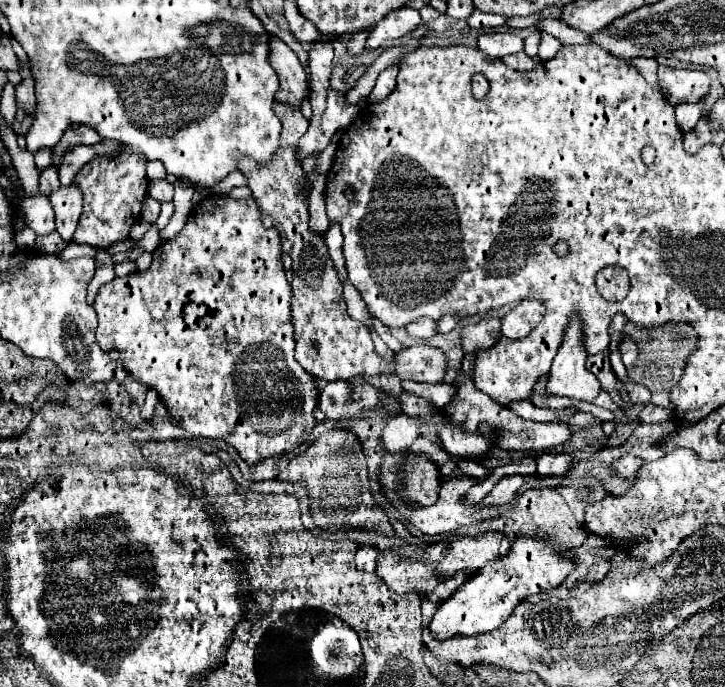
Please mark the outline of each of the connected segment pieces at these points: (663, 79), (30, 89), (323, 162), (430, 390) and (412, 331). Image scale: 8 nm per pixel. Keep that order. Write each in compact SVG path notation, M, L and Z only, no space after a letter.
M659 65L659 85L669 95L671 105L691 103L707 93L709 77L703 71L687 71Z
M21 79L19 85L15 85L15 99L17 99L17 107L23 107L25 111L33 111L37 97L35 97L35 83L33 79Z
M331 143L329 147L325 147L323 151L321 151L321 157L319 157L319 163L317 163L317 167L319 167L319 171L321 173L327 173L329 171L329 167L331 167L331 163L333 163L333 157L335 157L335 145Z
M401 381L403 389L415 395L423 395L427 401L433 401L435 407L443 407L451 401L455 389L449 383L439 383L439 385L427 385L427 383L413 383L413 381Z
M417 319L417 321L407 325L407 331L409 331L409 335L429 339L429 337L437 335L437 321L433 321L433 319Z

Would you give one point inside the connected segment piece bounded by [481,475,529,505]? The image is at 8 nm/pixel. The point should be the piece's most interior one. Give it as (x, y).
(504, 491)

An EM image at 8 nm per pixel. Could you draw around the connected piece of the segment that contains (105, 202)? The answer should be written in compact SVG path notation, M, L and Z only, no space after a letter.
M123 149L121 155L115 157L95 157L81 167L75 175L83 191L83 213L77 223L77 231L73 235L75 243L109 247L117 241L129 239L131 227L141 217L141 205L147 197L147 173L145 173L147 157L141 153L133 153L131 149Z

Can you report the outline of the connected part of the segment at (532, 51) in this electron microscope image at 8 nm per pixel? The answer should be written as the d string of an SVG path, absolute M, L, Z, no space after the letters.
M533 31L533 33L525 39L525 53L527 53L529 57L535 57L535 55L537 55L539 41L541 41L541 31Z

